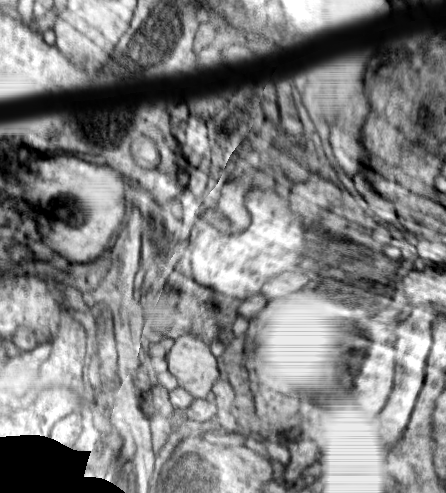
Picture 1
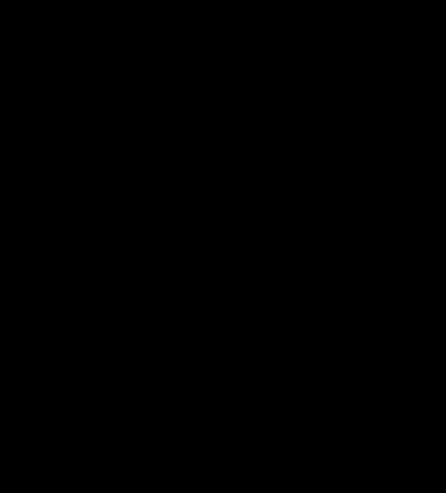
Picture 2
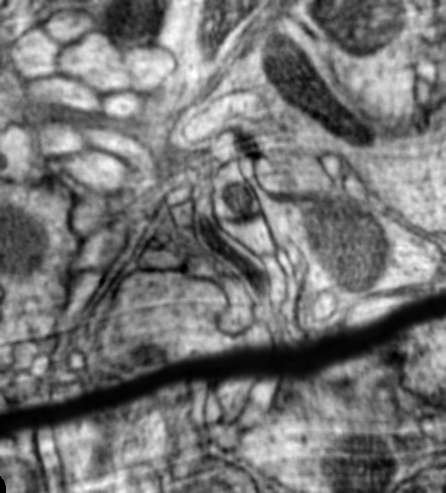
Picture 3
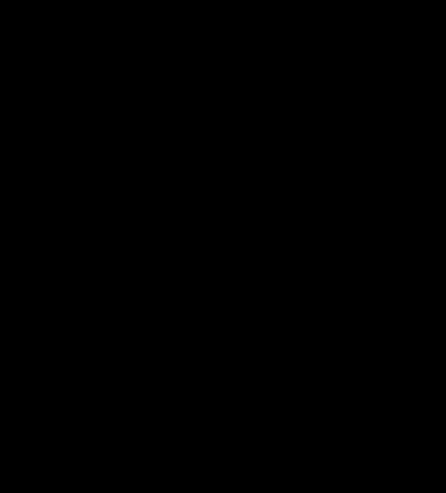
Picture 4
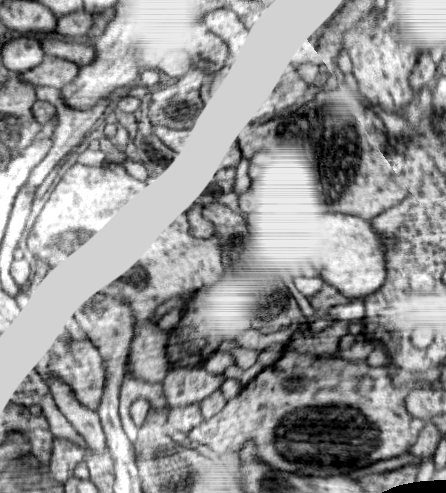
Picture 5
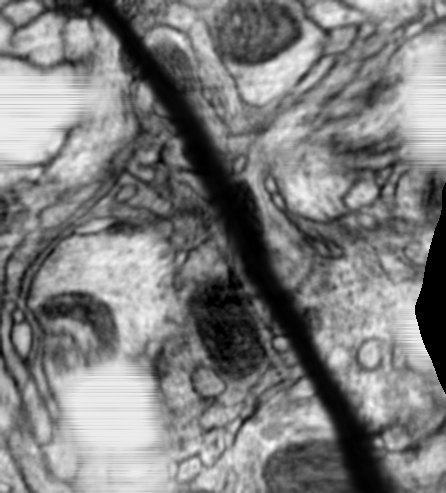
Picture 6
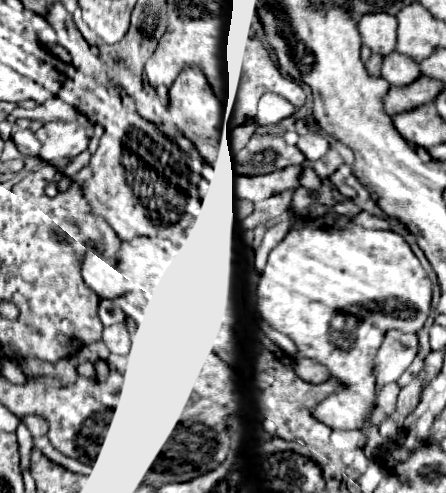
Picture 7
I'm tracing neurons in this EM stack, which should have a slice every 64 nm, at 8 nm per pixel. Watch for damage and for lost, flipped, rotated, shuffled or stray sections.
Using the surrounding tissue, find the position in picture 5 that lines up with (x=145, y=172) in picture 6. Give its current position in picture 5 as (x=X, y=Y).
(x=125, y=117)

